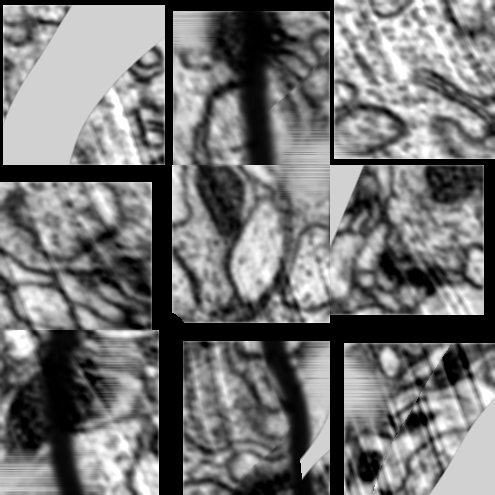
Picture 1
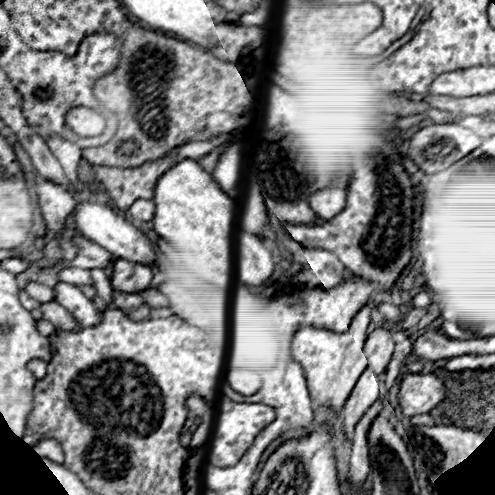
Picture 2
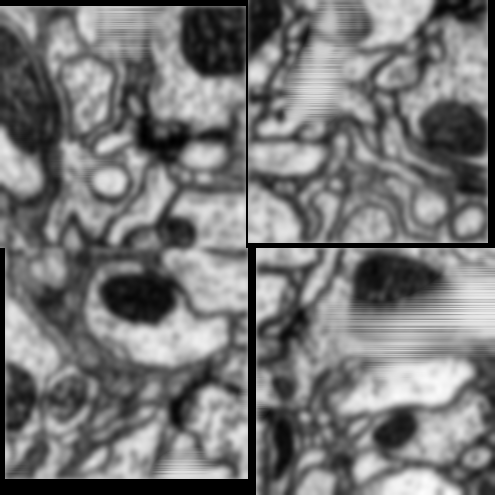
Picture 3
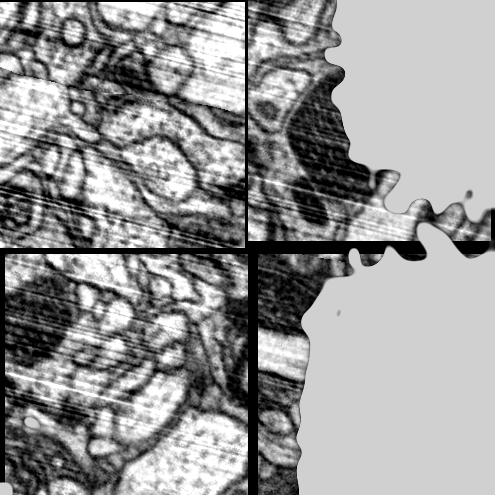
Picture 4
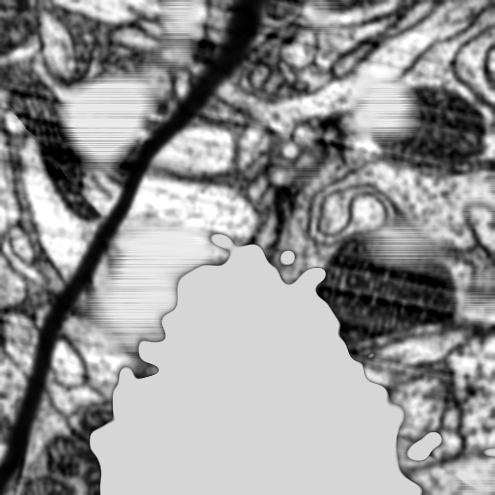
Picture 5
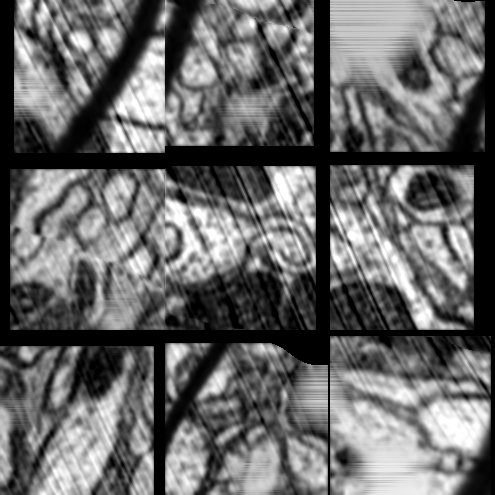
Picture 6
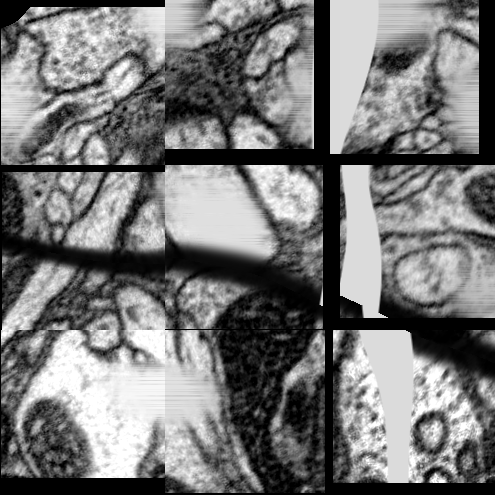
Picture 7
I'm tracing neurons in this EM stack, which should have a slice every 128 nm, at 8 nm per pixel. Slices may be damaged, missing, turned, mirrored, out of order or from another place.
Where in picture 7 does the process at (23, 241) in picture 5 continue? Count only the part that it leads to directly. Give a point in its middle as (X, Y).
(200, 37)

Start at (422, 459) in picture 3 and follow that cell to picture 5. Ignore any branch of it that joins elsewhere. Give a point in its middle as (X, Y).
(415, 411)

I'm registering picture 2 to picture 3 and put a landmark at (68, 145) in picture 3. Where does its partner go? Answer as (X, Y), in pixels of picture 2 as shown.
(272, 403)

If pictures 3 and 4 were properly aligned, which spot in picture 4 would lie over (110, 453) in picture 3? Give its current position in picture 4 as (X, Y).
(83, 223)

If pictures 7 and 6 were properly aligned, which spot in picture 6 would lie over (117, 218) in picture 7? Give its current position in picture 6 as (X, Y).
(24, 207)

